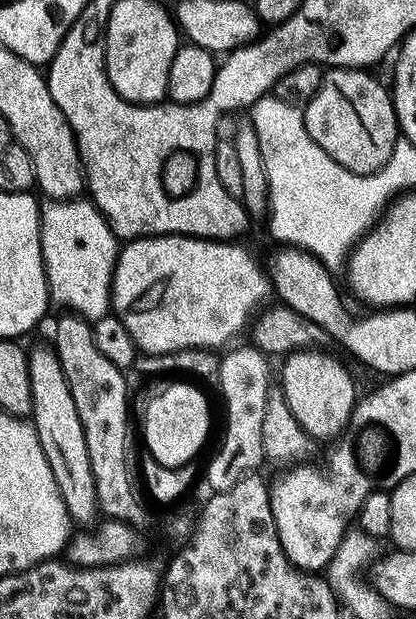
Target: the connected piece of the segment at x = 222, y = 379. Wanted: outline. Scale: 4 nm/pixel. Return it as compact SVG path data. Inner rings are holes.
M247 347L232 350L218 362L216 384L222 388L222 397L226 400L226 434L222 437L218 454L206 465L206 481L215 493L228 491L228 487L253 474L257 470L254 468L260 463L263 464L260 423L264 423L266 399L271 388L270 361L267 354Z

